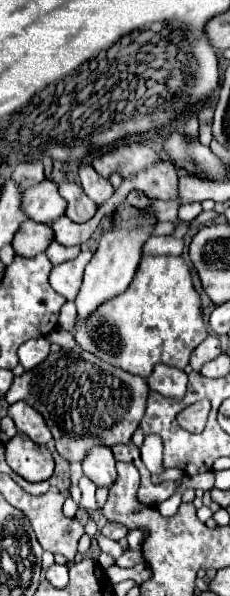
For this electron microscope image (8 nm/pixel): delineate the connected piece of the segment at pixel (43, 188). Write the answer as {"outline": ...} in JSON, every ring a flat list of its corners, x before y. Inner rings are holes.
{"outline":[[46,178,24,192,22,210,34,222,52,224,66,212,66,200,58,194,58,184]]}

